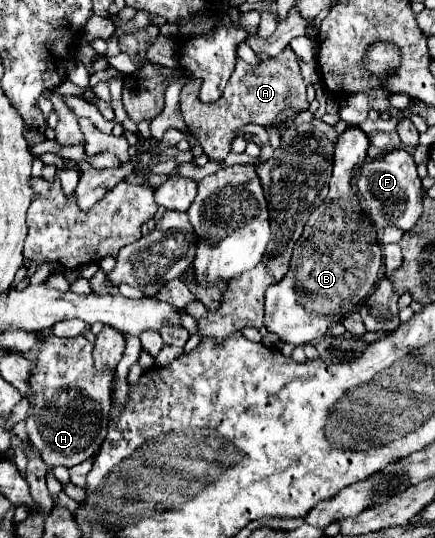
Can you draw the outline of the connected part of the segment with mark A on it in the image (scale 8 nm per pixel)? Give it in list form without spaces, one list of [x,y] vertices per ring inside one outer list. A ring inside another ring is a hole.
[[[286,47],[278,57],[268,59],[260,63],[258,67],[252,67],[244,61],[236,61],[236,69],[232,77],[228,79],[222,97],[214,103],[202,103],[198,95],[192,89],[192,83],[188,81],[182,87],[180,93],[180,107],[184,113],[184,121],[190,129],[192,135],[198,137],[204,153],[212,161],[224,161],[226,155],[230,153],[230,143],[234,139],[234,129],[246,123],[256,123],[256,125],[272,125],[278,121],[278,117],[286,109],[294,111],[306,111],[310,107],[308,97],[306,97],[306,83],[300,73],[298,59],[292,51],[292,47]],[[192,103],[192,105],[188,105]]]

